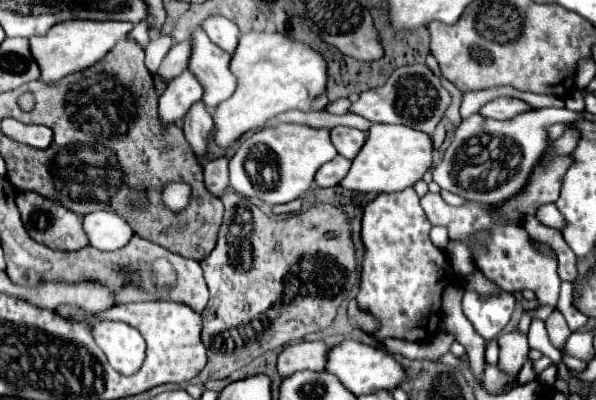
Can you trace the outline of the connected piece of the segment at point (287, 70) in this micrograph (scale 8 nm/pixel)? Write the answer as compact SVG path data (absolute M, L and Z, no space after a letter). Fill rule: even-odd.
M251 32L241 36L231 58L231 72L237 76L237 90L213 114L213 140L219 148L231 148L245 132L263 128L283 112L319 112L327 106L325 60L309 46L289 40L283 34Z

